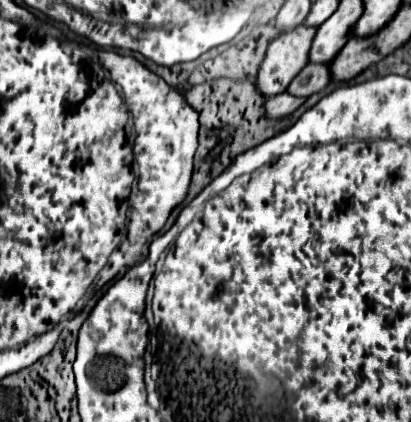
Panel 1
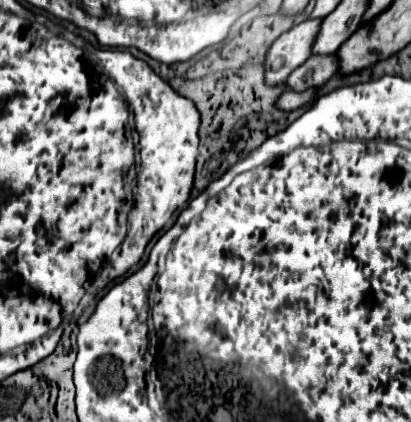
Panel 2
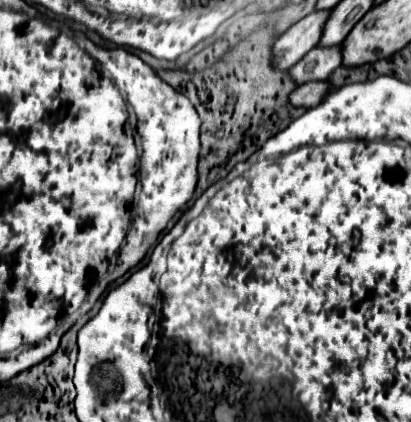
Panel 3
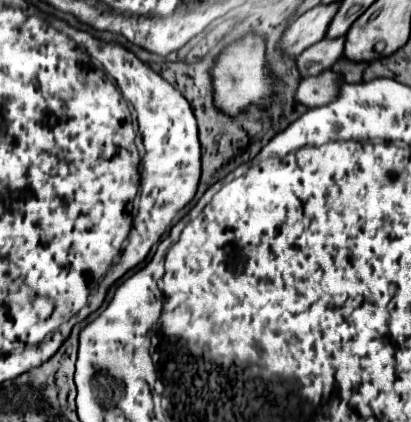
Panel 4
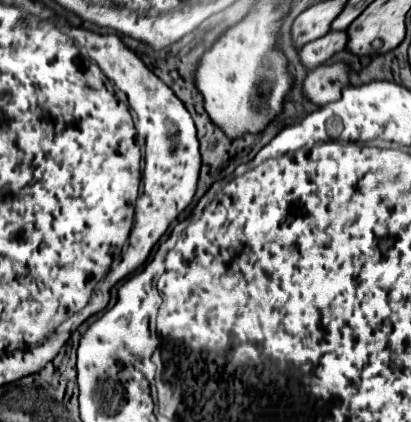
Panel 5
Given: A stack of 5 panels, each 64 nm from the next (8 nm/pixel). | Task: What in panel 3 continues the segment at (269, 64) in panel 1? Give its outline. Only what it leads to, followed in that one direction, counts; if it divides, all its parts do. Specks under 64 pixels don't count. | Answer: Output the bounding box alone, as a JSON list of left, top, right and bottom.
[272,12,330,72]

